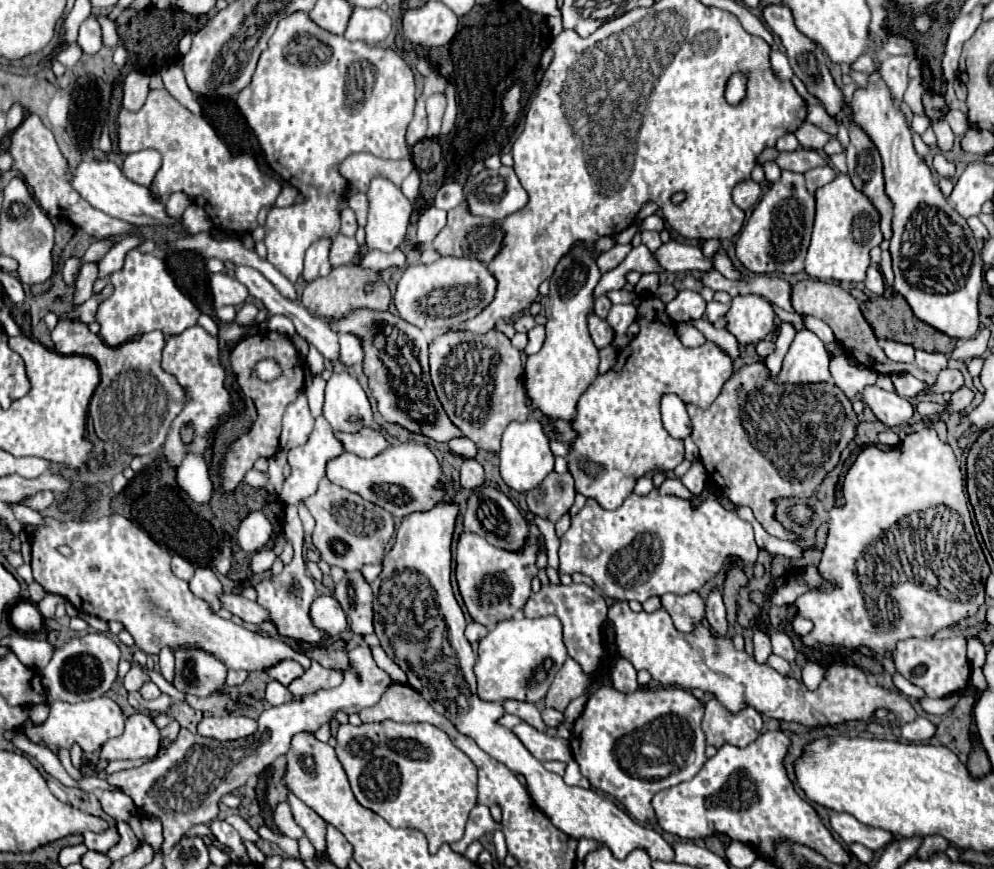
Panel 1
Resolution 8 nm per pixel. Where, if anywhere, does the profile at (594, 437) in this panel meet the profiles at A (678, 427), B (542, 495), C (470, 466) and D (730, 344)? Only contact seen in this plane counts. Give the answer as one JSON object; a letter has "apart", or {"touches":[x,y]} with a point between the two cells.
{"A":{"touches":[661,415]},"B":{"touches":[573,481]},"C":"apart","D":{"touches":[715,343]}}

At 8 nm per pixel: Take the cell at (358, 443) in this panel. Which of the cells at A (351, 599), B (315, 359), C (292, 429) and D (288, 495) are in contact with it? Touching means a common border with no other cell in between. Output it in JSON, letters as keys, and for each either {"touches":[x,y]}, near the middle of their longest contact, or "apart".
{"A":"apart","B":"apart","C":"apart","D":{"touches":[340,442]}}

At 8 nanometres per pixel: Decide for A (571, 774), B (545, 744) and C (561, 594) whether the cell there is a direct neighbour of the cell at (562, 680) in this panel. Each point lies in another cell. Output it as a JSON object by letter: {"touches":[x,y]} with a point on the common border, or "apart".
{"A":"apart","B":"apart","C":{"touches":[580,667]}}

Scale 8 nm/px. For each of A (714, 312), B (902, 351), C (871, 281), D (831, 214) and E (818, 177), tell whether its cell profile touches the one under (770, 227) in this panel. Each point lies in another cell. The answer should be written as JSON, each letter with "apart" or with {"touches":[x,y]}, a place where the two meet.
{"A":"apart","B":"apart","C":"apart","D":{"touches":[811,230]},"E":{"touches":[805,185]}}

